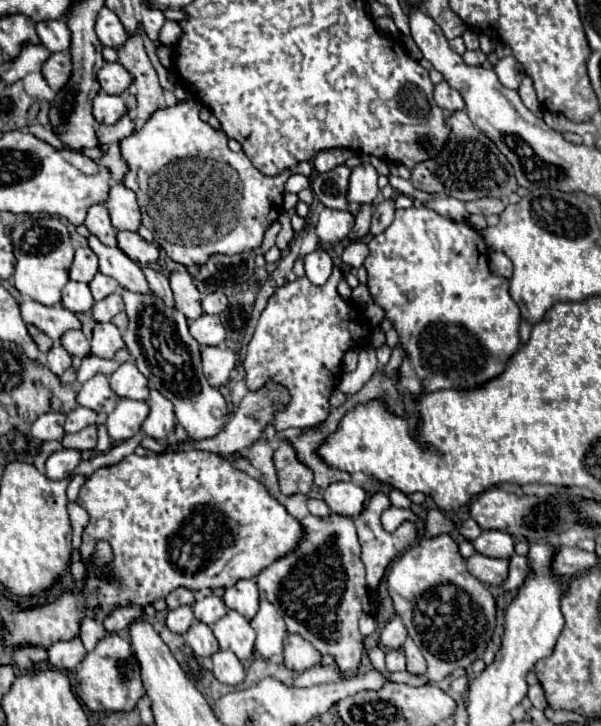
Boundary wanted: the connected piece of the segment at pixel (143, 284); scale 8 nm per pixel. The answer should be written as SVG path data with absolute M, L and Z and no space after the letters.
M94 236L88 238L88 244L96 252L96 256L100 258L100 272L102 274L114 278L122 288L126 288L130 292L136 292L136 294L150 292L148 280L144 280L142 268L136 262L132 262L120 248L104 246Z

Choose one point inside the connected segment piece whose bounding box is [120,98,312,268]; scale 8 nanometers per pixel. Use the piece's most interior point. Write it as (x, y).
(208, 200)

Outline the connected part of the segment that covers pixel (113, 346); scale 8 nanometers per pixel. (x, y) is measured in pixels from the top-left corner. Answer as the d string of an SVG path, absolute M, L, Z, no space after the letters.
M108 322L108 324L96 324L94 336L92 336L92 354L100 358L112 358L120 348L124 348L124 340L120 330Z

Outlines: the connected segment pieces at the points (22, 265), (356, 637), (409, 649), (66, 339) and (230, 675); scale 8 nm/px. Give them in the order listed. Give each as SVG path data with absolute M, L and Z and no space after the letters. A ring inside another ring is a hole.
M32 216L12 228L10 240L16 256L14 266L16 290L44 306L56 306L60 302L60 292L68 282L68 270L74 258L74 246L70 242L68 228L58 218Z
M308 514L300 524L304 536L298 546L264 568L256 576L256 584L262 598L282 614L288 632L302 634L322 654L334 656L342 672L356 672L362 660L358 618L362 616L360 598L366 592L366 582L354 522L338 514L328 518ZM312 594L316 602L312 602Z
M410 636L404 642L404 654L406 654L406 670L408 672L422 674L426 670L426 660L424 660L422 652L418 650L418 646L412 642Z
M68 330L64 336L62 336L62 346L68 350L70 356L78 356L78 358L84 358L90 354L90 342L88 338L82 334L82 330Z
M220 650L212 656L214 668L212 674L216 676L218 682L228 684L228 686L238 686L244 680L244 666L242 662L236 658L234 652L230 650Z

